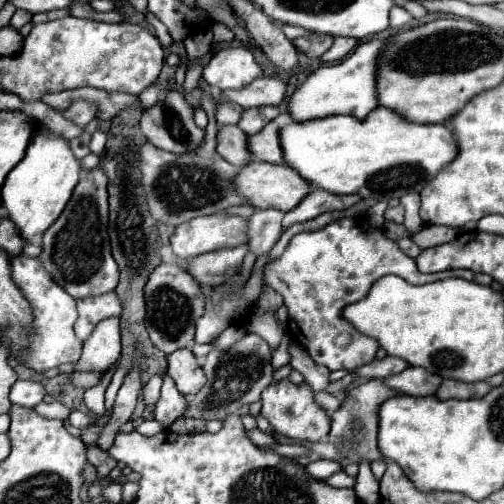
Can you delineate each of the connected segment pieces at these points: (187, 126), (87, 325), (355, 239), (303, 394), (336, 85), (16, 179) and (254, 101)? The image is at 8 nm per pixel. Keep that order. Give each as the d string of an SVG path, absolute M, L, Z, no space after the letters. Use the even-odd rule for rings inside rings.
M176 89L166 91L166 99L158 101L156 105L152 105L148 111L142 113L140 119L140 131L144 133L144 137L156 145L158 149L182 155L182 153L192 153L196 151L202 143L204 143L204 129L198 129L194 123L194 109L186 103L184 95Z
M110 291L108 295L96 295L90 299L78 299L78 319L74 325L76 337L84 343L102 319L120 315L122 315L122 301L118 299L116 291Z
M344 217L342 221L332 221L318 231L294 235L282 257L264 267L264 285L276 289L284 297L290 313L288 331L296 339L296 343L306 347L306 351L318 365L326 365L330 371L352 371L374 361L378 343L374 343L374 339L370 337L360 335L354 327L350 327L348 321L342 319L340 313L346 305L364 299L374 281L390 273L400 275L412 285L424 285L446 277L462 277L468 281L474 279L474 273L468 269L424 275L418 271L416 261L402 253L396 241L384 237L380 229L362 229L356 219Z
M280 381L262 391L262 411L272 427L274 435L298 439L298 441L320 441L330 431L330 419L324 409L314 403L314 391L310 385L294 385L290 381Z
M394 35L382 39L374 37L372 41L358 45L356 51L338 65L320 65L286 101L286 113L294 121L308 121L328 115L354 115L364 119L374 107L378 107L378 97L374 95L374 59L378 59L378 51L386 47L386 39L394 39Z
M36 133L26 149L22 163L18 163L14 171L10 171L6 183L2 185L2 207L14 221L24 241L42 235L50 227L50 223L58 219L78 179L80 179L80 161L72 155L68 141L64 137L46 137L42 133Z
M258 77L254 83L238 91L220 93L220 99L234 101L244 109L250 109L260 105L280 105L284 95L286 95L286 81L276 77Z

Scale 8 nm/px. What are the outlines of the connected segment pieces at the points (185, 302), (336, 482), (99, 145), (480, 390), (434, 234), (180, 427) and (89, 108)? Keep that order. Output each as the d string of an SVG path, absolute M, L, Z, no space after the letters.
M162 263L150 273L150 279L144 287L144 295L146 295L144 323L152 343L166 355L172 353L174 349L192 347L196 321L204 315L204 295L200 283L196 283L196 279L188 275L182 267Z
M338 471L338 473L330 475L328 479L324 479L324 483L332 485L332 487L354 487L356 479L354 479L354 477L350 477L350 475L346 475L344 471Z
M96 131L92 135L92 141L90 141L90 151L94 155L102 155L104 153L104 143L108 139L108 131Z
M446 379L440 389L436 391L436 397L446 401L446 399L470 399L470 397L482 397L490 391L492 387L486 381L480 383L464 383L464 381L454 381Z
M426 225L420 233L414 233L412 235L412 241L426 249L426 247L432 247L432 245L438 245L438 243L446 243L446 241L452 241L460 231L454 229L454 227L438 227L438 225Z
M180 417L170 425L170 431L172 433L198 433L198 431L204 431L204 423L206 423L204 419Z
M76 101L76 103L72 103L72 107L68 107L64 111L64 117L68 121L76 123L78 127L86 127L96 117L96 107L86 101Z

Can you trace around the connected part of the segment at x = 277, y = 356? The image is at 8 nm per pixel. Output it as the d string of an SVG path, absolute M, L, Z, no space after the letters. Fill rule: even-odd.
M284 335L280 347L274 351L274 355L272 355L272 367L274 369L288 365L288 341L290 341L290 335Z

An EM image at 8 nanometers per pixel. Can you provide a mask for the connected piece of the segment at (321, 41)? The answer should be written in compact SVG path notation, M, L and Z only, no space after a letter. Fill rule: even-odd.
M318 33L294 39L294 45L300 51L304 51L308 57L322 57L322 53L326 53L332 47L332 43L334 43L334 37L330 37L330 35L318 35Z

